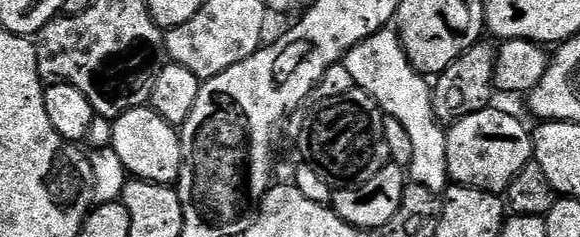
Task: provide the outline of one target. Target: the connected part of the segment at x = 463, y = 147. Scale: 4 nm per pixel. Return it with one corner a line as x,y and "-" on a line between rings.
487,108
464,116
446,130
448,172
451,183
474,186
478,190
504,192
510,182
533,159
534,140
531,131
514,114

